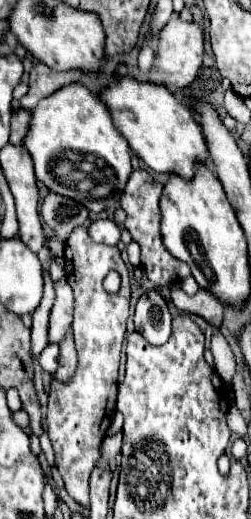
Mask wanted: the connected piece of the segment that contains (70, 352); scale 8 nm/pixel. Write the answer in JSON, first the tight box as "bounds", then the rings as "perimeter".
{"bounds":[55,330,77,382],"perimeter":[[[73,330],[67,332],[67,336],[63,338],[63,342],[59,342],[59,346],[61,346],[61,358],[59,358],[59,368],[55,372],[55,378],[63,378],[63,382],[65,382],[67,378],[71,378],[71,374],[75,372],[75,366],[77,366]]]}

